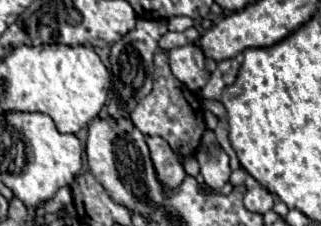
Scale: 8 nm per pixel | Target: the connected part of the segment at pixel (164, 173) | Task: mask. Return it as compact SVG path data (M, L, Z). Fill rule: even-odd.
M147 138L147 146L151 152L151 160L157 172L157 180L161 182L163 188L177 188L181 180L185 178L185 170L181 162L177 160L175 152L169 148L169 144L163 138Z

